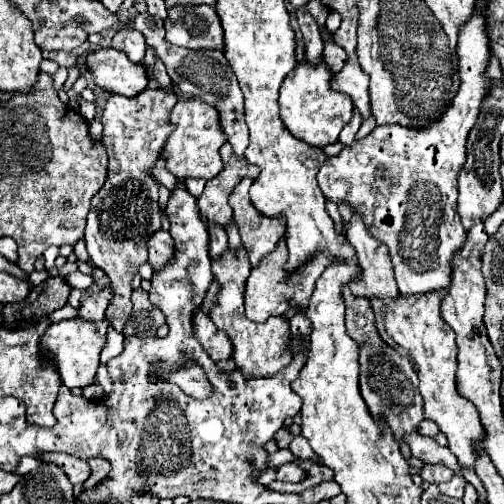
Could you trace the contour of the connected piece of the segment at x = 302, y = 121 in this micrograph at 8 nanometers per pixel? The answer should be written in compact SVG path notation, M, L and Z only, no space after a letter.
M321 61L319 65L299 65L297 71L291 71L285 79L285 83L281 85L281 93L279 93L279 105L281 105L281 119L285 123L285 127L291 131L293 137L313 145L313 147L327 147L331 143L339 141L339 133L341 129L351 121L353 117L353 103L349 99L349 95L343 93L335 93L329 87L329 79L331 79L331 71L329 67Z

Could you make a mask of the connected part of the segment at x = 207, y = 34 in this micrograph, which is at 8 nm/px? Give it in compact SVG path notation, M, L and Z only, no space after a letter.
M209 5L173 7L165 21L167 39L187 49L225 49L219 15Z

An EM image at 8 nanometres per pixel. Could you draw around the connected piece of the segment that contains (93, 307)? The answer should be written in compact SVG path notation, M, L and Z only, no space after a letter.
M105 287L105 289L101 289L99 293L89 295L89 297L79 305L79 315L77 315L77 317L85 319L85 321L101 321L103 315L105 315L105 309L107 309L107 305L109 305L109 301L111 301L111 289Z

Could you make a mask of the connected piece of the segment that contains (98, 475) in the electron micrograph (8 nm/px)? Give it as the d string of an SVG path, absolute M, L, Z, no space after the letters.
M89 459L87 461L89 467L91 467L91 477L85 481L85 487L83 489L93 489L99 481L103 481L111 469L111 463L109 461L103 461L103 459Z

